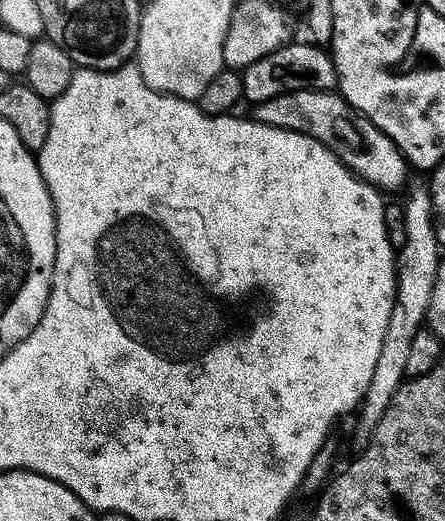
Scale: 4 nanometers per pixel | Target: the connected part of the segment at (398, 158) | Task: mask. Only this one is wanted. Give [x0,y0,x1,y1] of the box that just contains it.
[252,88,411,194]

